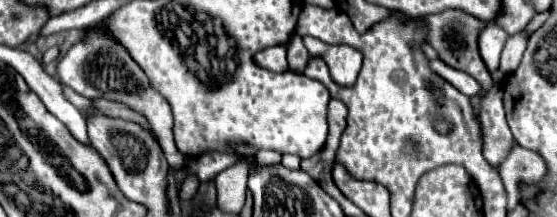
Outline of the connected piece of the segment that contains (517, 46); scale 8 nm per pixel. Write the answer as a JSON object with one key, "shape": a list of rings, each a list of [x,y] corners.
{"shape":[[[519,32],[515,36],[509,36],[503,52],[501,52],[501,70],[505,74],[513,74],[521,62],[521,56],[525,52],[525,46],[527,46],[527,38]]]}

